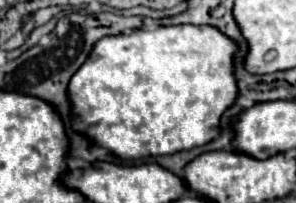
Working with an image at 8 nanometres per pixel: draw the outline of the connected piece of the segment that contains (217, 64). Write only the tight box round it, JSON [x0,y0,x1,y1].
[69,24,239,158]

